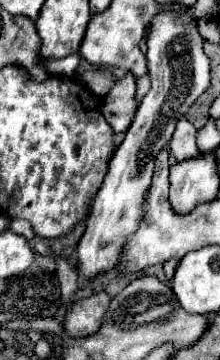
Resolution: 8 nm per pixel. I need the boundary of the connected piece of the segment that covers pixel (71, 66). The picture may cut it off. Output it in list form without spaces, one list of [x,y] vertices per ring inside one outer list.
[[[72,53],[66,59],[48,59],[48,73],[50,75],[66,75],[72,77],[80,63],[80,55]]]

